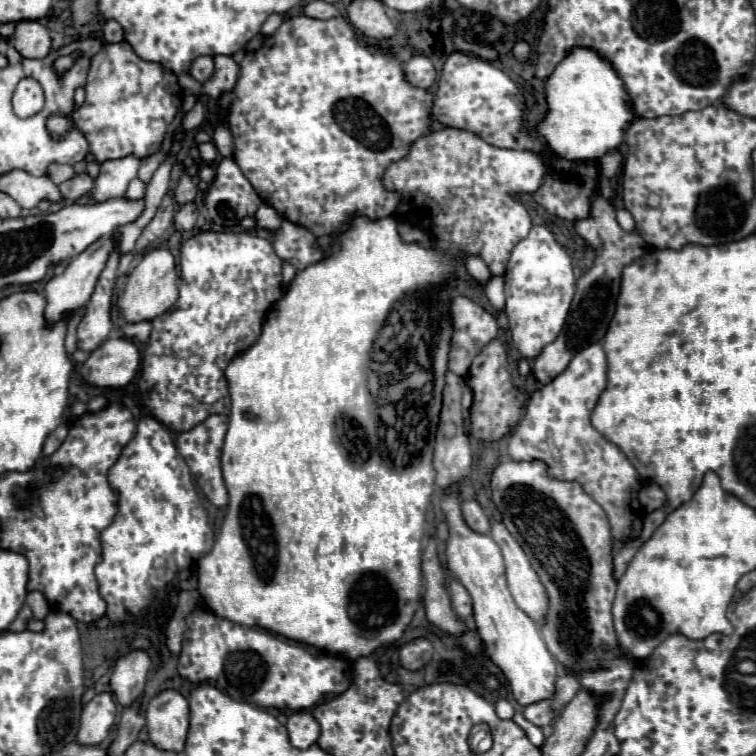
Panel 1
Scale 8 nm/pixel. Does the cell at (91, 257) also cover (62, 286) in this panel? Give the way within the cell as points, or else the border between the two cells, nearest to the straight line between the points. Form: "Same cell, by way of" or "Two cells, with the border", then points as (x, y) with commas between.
Same cell, by way of (79, 273)

